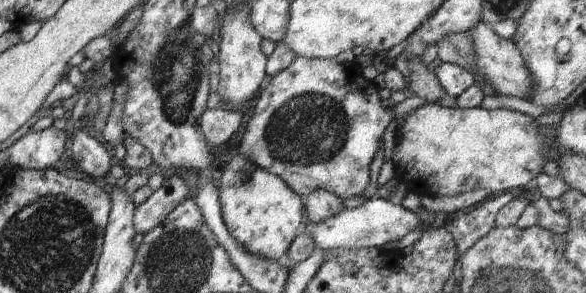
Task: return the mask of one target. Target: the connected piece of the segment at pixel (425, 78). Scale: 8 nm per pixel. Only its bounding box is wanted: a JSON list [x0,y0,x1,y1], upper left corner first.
[409,58,447,104]

